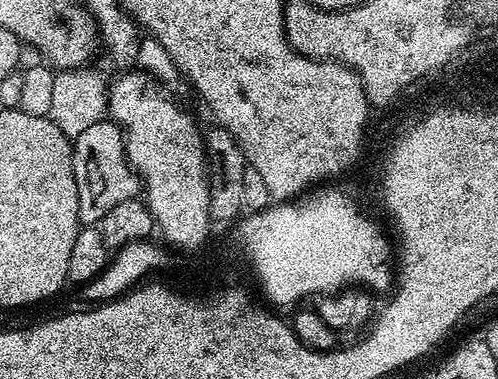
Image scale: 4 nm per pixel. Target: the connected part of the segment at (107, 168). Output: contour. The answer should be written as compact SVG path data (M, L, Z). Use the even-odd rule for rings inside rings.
M104 118L74 137L71 150L73 170L79 199L79 223L95 226L117 202L136 199L141 192L141 181L127 162L125 133L114 120Z

